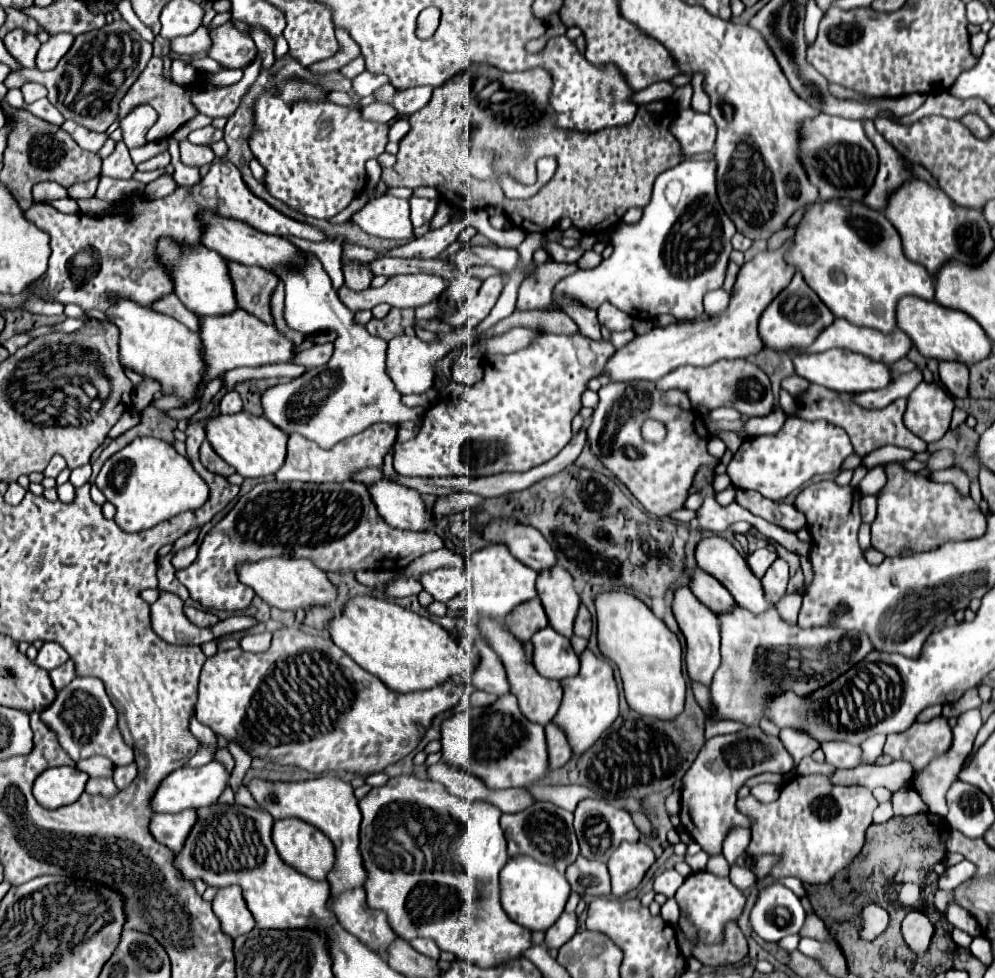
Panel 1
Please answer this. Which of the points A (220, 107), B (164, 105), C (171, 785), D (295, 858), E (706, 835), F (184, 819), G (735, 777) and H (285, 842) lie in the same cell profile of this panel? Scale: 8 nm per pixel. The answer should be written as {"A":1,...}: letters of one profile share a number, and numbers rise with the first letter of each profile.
{"A":1,"B":2,"C":3,"D":4,"E":5,"F":6,"G":5,"H":4}

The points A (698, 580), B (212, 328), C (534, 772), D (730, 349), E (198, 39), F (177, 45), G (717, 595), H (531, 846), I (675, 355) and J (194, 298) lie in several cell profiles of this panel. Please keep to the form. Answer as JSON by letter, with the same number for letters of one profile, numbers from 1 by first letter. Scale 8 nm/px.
{"A":1,"B":2,"C":3,"D":4,"E":5,"F":5,"G":1,"H":6,"I":4,"J":7}

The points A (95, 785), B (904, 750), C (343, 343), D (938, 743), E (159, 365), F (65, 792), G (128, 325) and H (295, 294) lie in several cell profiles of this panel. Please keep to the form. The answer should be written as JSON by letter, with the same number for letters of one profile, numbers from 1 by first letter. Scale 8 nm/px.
{"A":1,"B":2,"C":3,"D":2,"E":4,"F":5,"G":4,"H":3}

